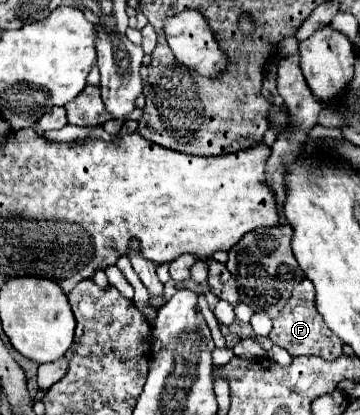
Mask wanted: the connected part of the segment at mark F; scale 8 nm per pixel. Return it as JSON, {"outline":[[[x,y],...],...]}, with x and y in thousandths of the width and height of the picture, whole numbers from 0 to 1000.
{"outline":[[[864,677],[831,682],[808,711],[808,720],[797,725],[786,754],[775,759],[775,769],[758,773],[758,798],[747,807],[747,817],[797,841],[808,851],[808,860],[836,860],[836,855],[881,855],[897,860],[908,870],[931,870],[936,860],[947,860],[947,836],[953,822],[942,822],[942,812],[931,812],[931,802],[919,802],[919,793],[908,793],[892,754],[875,740],[875,687]]]}

